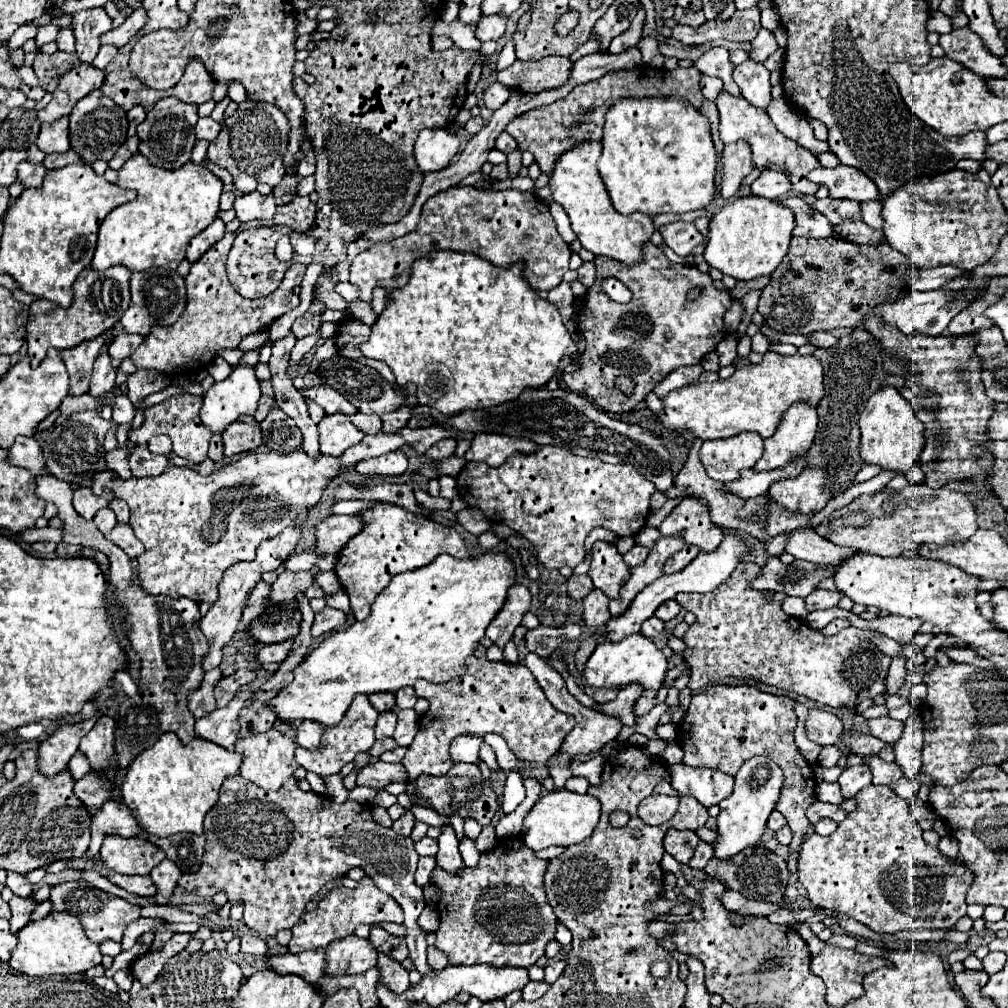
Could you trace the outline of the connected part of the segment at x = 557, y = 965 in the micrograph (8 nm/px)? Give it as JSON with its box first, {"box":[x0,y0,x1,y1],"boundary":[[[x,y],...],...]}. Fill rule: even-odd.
{"box":[545,960,565,984],"boundary":[[[557,960],[557,962],[549,964],[545,968],[545,980],[547,980],[547,984],[553,984],[563,974],[563,970],[565,970],[565,962],[563,960]]]}

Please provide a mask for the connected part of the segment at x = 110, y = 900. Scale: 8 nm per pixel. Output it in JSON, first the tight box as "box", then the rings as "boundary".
{"box":[49,880,139,942],"boundary":[[[75,880],[75,882],[65,882],[65,884],[57,884],[51,888],[51,896],[49,896],[53,908],[51,912],[69,912],[73,916],[77,916],[83,924],[83,930],[87,934],[87,938],[91,942],[105,942],[105,940],[115,940],[121,942],[125,926],[133,920],[139,918],[139,906],[129,904],[127,900],[119,898],[119,896],[111,896],[107,892],[101,892],[97,888],[93,888],[91,884],[83,882],[83,880]]]}

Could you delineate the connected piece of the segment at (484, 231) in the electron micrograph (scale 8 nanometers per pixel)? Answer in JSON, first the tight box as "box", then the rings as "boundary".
{"box":[349,186,571,302],"boundary":[[[453,186],[431,196],[423,204],[421,220],[413,232],[359,254],[351,264],[349,280],[359,286],[361,300],[365,302],[373,300],[373,288],[377,286],[381,286],[389,298],[393,290],[409,282],[413,262],[427,256],[431,250],[471,252],[499,268],[523,262],[523,280],[537,292],[549,292],[559,286],[563,274],[569,270],[571,258],[571,248],[559,236],[549,214],[549,206],[535,198],[533,192],[519,192],[513,188],[503,192],[485,192],[471,186]]]}

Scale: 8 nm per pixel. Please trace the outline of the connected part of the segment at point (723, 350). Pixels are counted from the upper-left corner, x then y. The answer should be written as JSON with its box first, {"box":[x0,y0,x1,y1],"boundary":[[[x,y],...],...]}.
{"box":[717,336,737,366],"boundary":[[[725,336],[725,340],[721,340],[721,344],[717,344],[717,354],[719,354],[719,364],[721,366],[729,366],[735,362],[737,358],[737,342],[733,336]]]}

